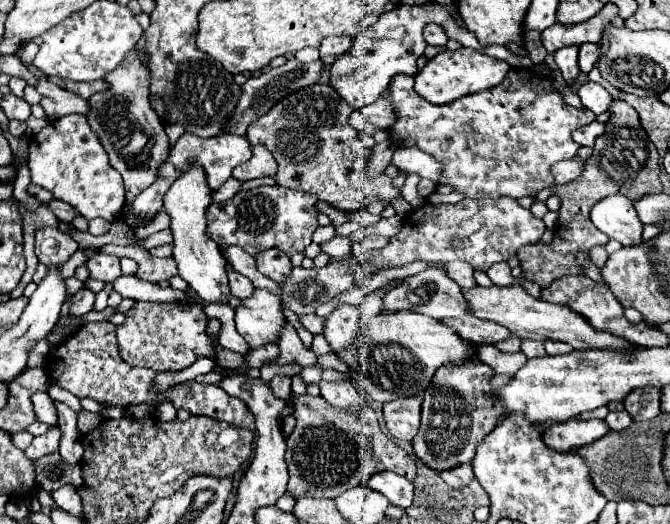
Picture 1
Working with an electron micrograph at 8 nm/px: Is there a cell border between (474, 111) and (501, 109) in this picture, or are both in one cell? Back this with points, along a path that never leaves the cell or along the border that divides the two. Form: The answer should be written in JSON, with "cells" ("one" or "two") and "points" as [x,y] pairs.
{"cells":"one","points":[[479,105]]}

